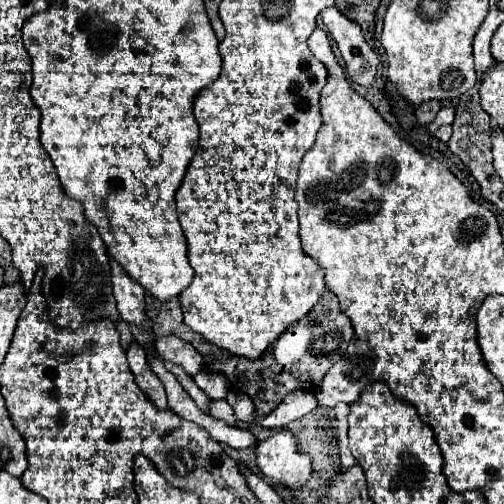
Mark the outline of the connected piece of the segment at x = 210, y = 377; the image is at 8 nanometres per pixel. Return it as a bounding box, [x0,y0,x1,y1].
[196,371,228,399]

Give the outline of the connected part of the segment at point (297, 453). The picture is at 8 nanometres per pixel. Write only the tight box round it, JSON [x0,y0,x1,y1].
[256,431,312,491]

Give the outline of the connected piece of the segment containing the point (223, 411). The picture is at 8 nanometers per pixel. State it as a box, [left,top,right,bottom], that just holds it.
[210,401,236,425]

